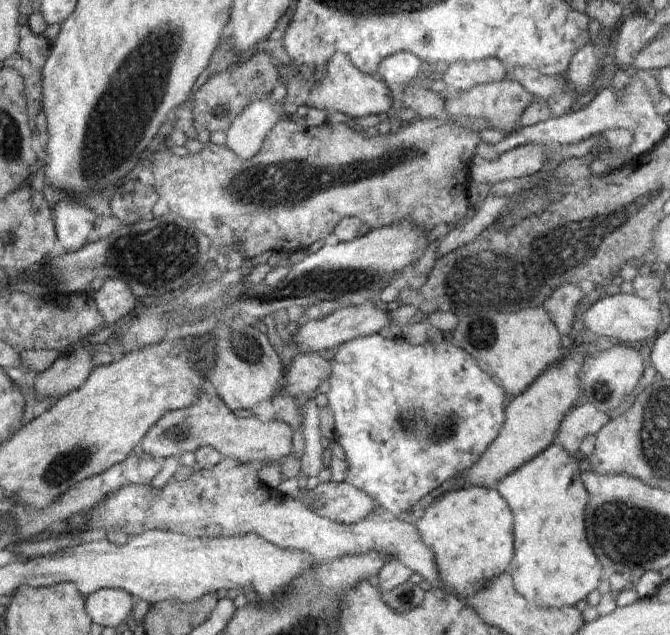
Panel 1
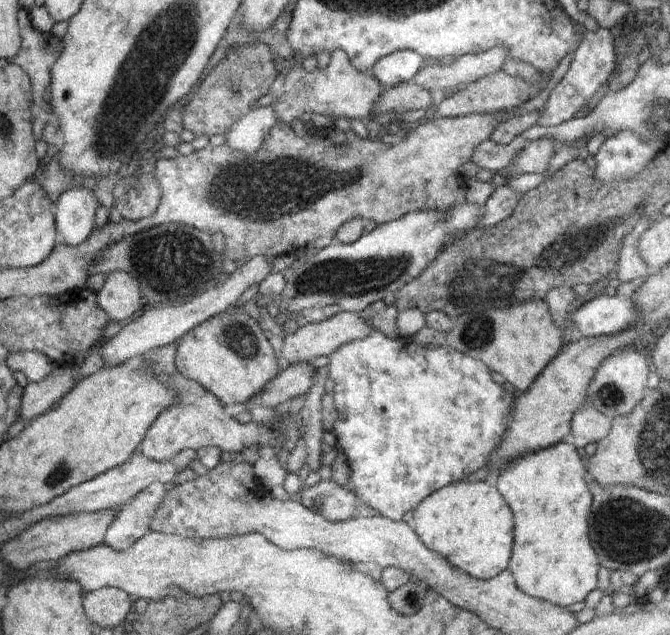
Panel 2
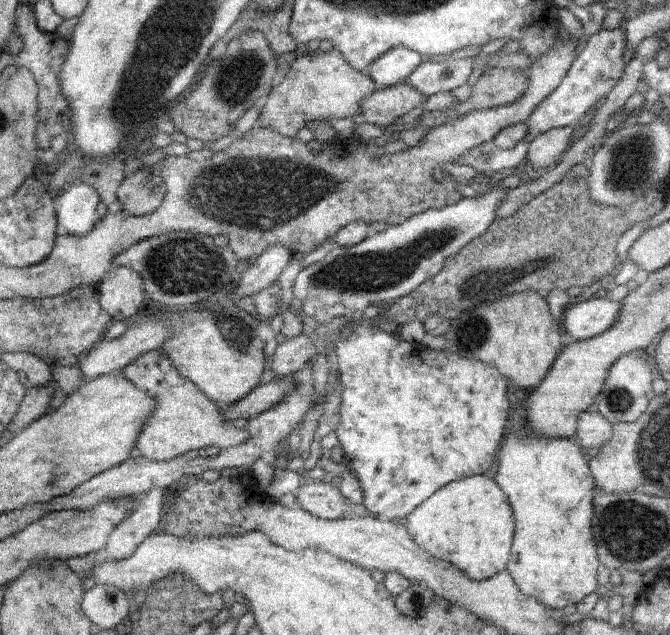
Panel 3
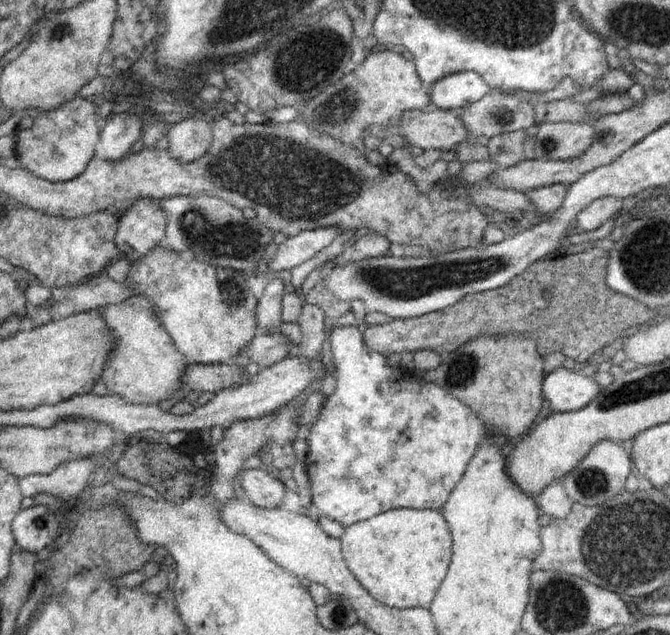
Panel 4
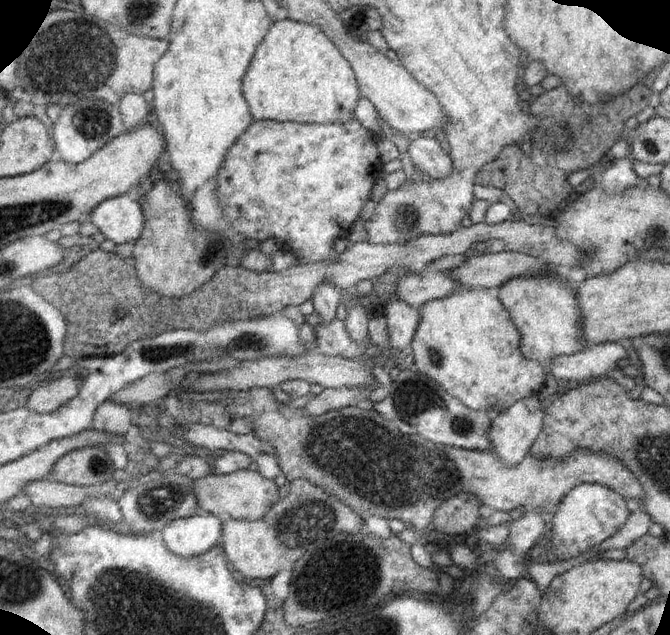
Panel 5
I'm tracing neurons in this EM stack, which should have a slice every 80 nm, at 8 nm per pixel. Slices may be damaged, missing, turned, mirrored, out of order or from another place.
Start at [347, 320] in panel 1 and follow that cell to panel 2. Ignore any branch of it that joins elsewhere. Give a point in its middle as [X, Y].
[321, 339]

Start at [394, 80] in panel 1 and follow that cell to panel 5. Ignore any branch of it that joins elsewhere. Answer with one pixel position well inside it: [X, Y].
[190, 535]

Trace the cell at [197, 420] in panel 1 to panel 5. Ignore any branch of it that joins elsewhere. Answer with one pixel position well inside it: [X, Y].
[543, 309]

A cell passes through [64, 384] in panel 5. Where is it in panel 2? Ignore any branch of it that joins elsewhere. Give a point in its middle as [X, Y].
[537, 156]

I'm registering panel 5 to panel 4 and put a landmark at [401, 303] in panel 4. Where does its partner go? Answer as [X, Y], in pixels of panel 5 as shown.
[268, 325]

